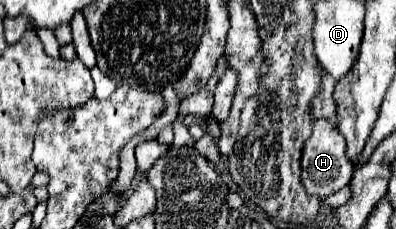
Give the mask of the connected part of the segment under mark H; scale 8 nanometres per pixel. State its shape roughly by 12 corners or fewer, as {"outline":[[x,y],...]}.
{"outline":[[317,120],[305,142],[301,180],[325,200],[349,184],[345,138]]}

